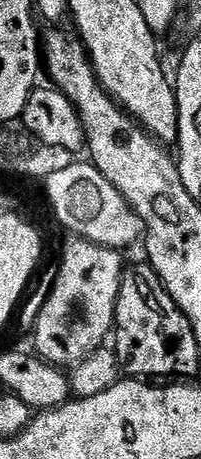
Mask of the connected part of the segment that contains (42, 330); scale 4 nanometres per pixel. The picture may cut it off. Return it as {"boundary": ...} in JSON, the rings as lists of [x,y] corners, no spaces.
{"boundary":[[[80,237],[72,240],[74,243],[69,243],[65,247],[65,252],[61,255],[61,264],[57,267],[57,276],[53,279],[53,288],[49,291],[49,296],[45,299],[45,304],[41,307],[41,312],[37,315],[37,328],[33,331],[33,343],[36,354],[44,359],[46,363],[53,364],[58,369],[72,369],[81,363],[90,355],[95,353],[106,342],[105,338],[110,338],[111,332],[115,327],[115,320],[117,318],[117,298],[119,297],[119,289],[121,288],[121,277],[123,274],[123,262],[121,263],[122,252],[115,247],[104,247],[98,243],[88,243],[86,239]]]}

